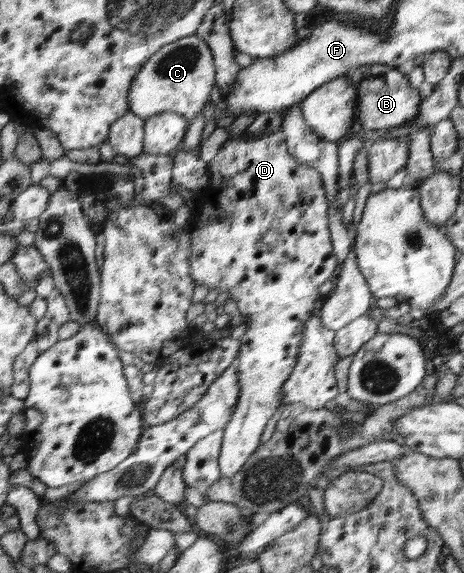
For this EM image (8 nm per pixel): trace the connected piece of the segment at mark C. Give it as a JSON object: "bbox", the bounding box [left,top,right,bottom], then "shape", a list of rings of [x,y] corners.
{"bbox":[129,36,214,120],"shape":[[[198,36],[175,40],[156,51],[130,83],[129,112],[148,119],[160,112],[176,112],[192,120],[200,113],[214,86],[214,62],[209,46]]]}

